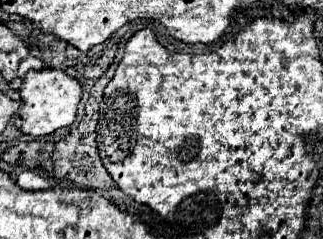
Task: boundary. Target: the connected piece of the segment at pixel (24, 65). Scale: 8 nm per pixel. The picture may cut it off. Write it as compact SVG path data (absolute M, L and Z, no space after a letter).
M27 56L27 58L21 60L17 74L19 74L19 78L23 78L29 70L39 70L39 68L43 68L43 62L39 58L35 58L35 56Z

